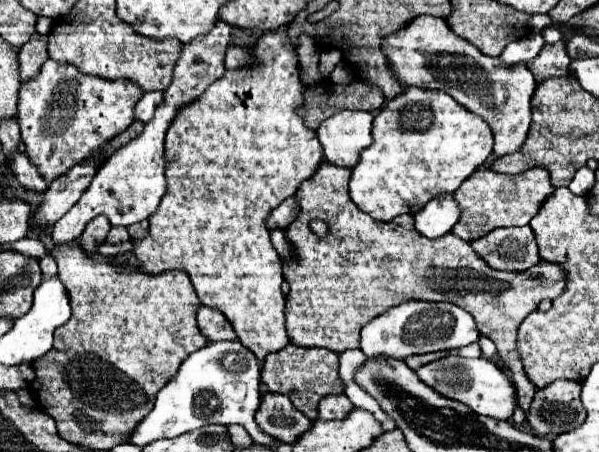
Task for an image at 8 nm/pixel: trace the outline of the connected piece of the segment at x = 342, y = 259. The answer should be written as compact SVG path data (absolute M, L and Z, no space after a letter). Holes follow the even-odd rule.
M323 162L319 170L315 172L315 176L303 182L297 190L301 212L297 220L287 228L287 238L297 252L297 260L287 262L283 266L283 276L291 288L287 294L287 306L285 306L289 340L305 348L323 346L333 352L343 352L349 348L359 348L359 330L365 324L365 320L379 316L379 312L385 312L387 308L401 304L407 298L431 300L431 302L453 302L465 308L475 318L477 328L483 336L487 338L491 336L501 360L513 372L513 384L517 388L519 406L527 412L537 388L527 378L523 362L519 358L517 330L519 330L519 324L525 320L525 316L531 314L543 298L555 300L557 296L563 294L567 286L567 274L563 266L541 260L539 264L535 264L533 268L525 272L501 272L501 270L489 268L487 262L481 256L477 256L477 252L471 248L469 242L453 234L445 234L437 240L425 238L423 234L415 230L413 216L397 216L391 222L377 222L365 212L361 212L359 208L355 208L355 204L351 204L351 198L347 192L349 176L351 176L349 168L339 168L329 162ZM313 218L321 218L329 224L329 234L325 238L317 238L309 230L309 222Z

